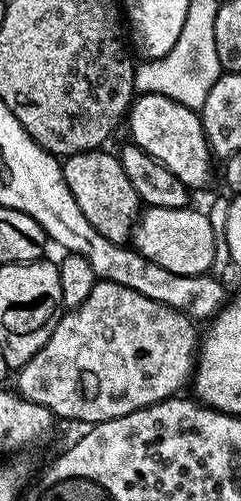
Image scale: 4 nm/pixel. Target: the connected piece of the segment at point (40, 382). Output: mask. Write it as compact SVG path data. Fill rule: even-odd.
M98 280L95 288L91 288L91 296L74 310L62 313L47 344L16 371L16 393L35 404L43 404L58 419L70 418L84 424L115 420L154 406L190 385L199 353L199 330L197 334L193 326L194 319L182 310L159 304L159 300L147 300L147 296L139 296L139 292L123 288L123 284Z

